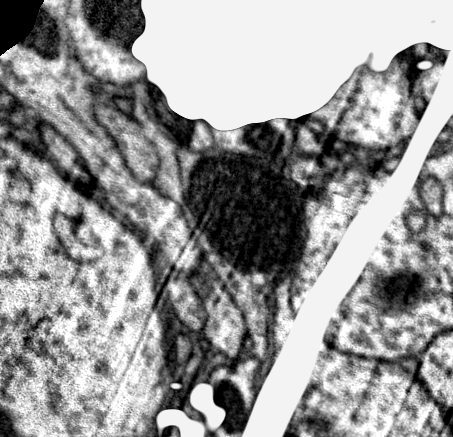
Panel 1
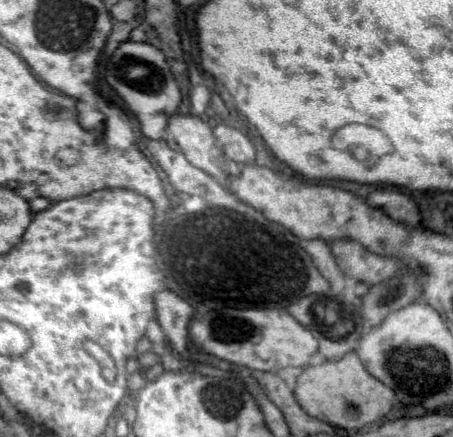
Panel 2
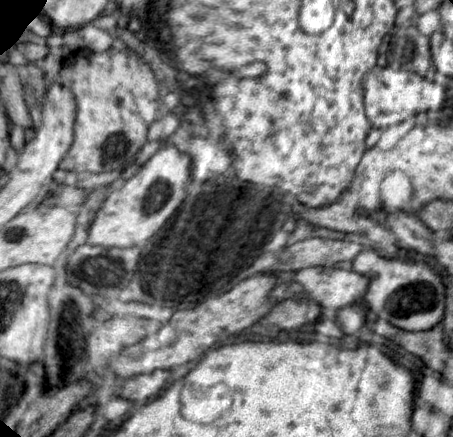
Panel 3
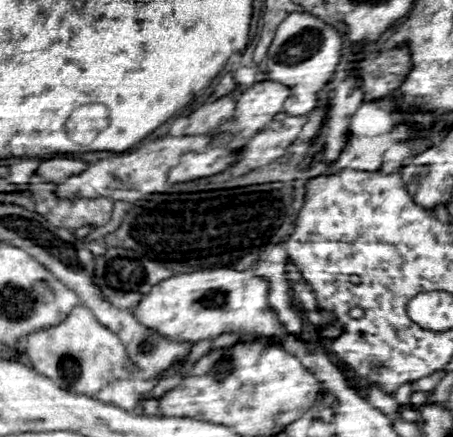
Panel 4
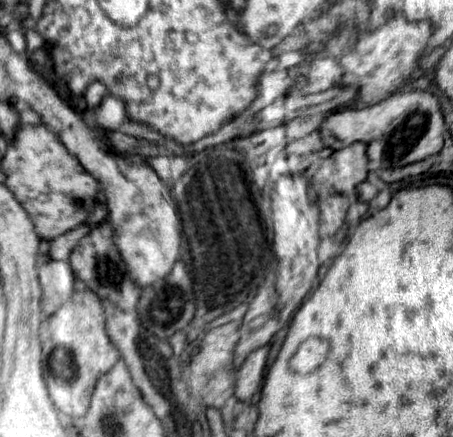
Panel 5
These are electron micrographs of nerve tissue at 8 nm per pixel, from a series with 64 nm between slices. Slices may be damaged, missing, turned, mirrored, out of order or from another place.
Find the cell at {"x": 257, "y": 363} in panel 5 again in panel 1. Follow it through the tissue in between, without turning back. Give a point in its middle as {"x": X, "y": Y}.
{"x": 58, "y": 146}

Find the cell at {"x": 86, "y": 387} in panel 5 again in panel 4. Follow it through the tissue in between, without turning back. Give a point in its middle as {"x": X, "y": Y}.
{"x": 81, "y": 357}

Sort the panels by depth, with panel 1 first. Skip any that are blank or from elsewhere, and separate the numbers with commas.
1, 2, 3, 4, 5

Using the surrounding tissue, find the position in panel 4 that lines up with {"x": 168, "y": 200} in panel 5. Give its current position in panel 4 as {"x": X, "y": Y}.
{"x": 240, "y": 270}

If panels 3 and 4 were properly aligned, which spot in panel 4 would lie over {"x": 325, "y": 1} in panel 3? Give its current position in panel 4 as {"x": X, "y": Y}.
{"x": 449, "y": 310}

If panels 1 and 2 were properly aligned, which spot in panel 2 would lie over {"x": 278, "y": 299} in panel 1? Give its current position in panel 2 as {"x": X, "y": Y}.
{"x": 167, "y": 197}

